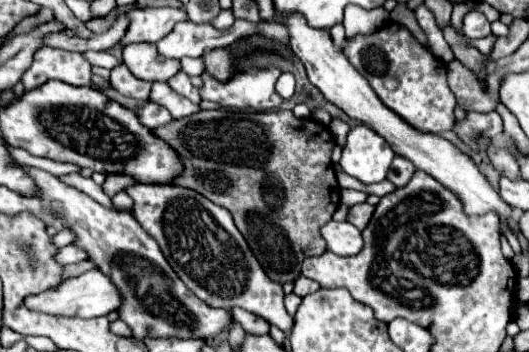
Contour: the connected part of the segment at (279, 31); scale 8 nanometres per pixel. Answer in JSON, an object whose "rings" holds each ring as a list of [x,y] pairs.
{"rings":[[[239,19],[233,23],[233,27],[229,27],[227,31],[217,31],[215,27],[211,27],[209,23],[193,23],[193,21],[181,21],[173,27],[173,31],[163,37],[159,43],[157,43],[157,49],[159,49],[159,55],[161,57],[169,57],[169,59],[181,59],[181,57],[201,57],[203,53],[211,51],[211,49],[217,49],[217,47],[227,47],[231,43],[235,43],[237,39],[241,37],[247,37],[247,35],[253,35],[253,33],[261,33],[269,39],[277,39],[277,41],[289,41],[289,35],[287,35],[287,27],[281,25],[281,23],[267,23],[267,21],[259,21],[259,23],[249,23],[245,19]]]}

